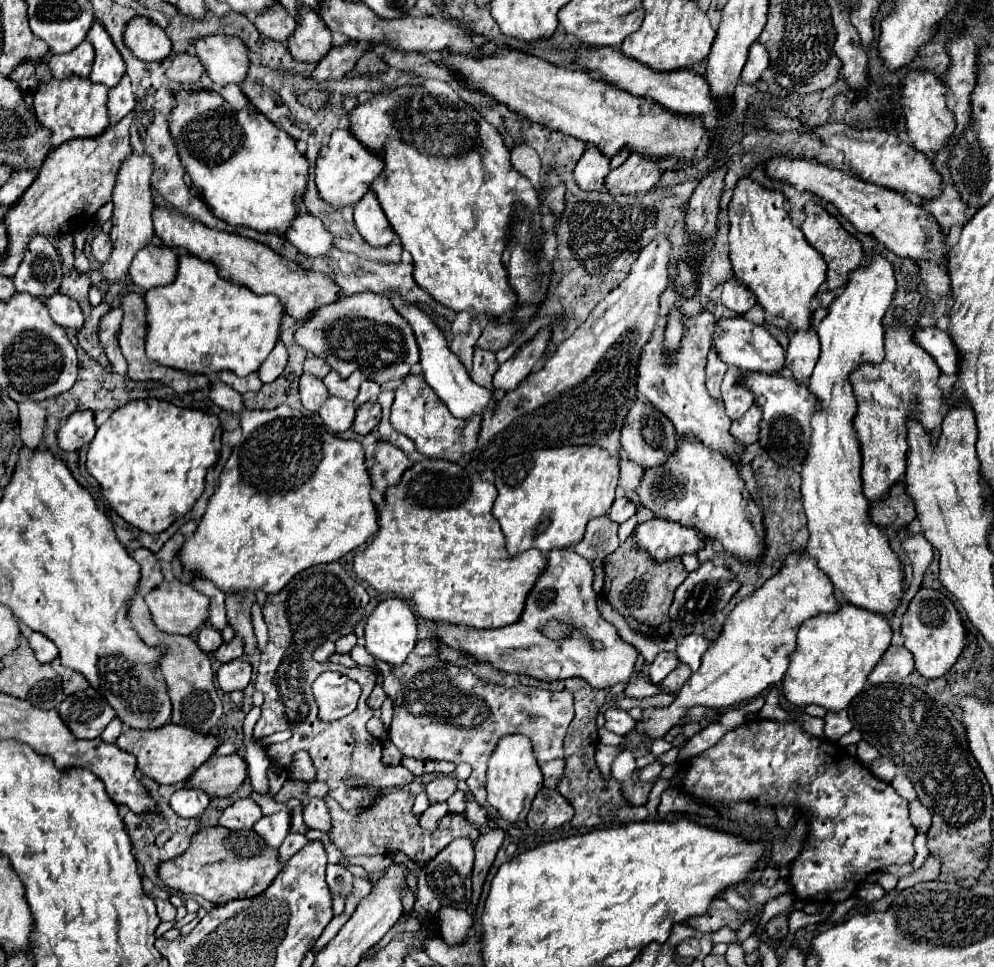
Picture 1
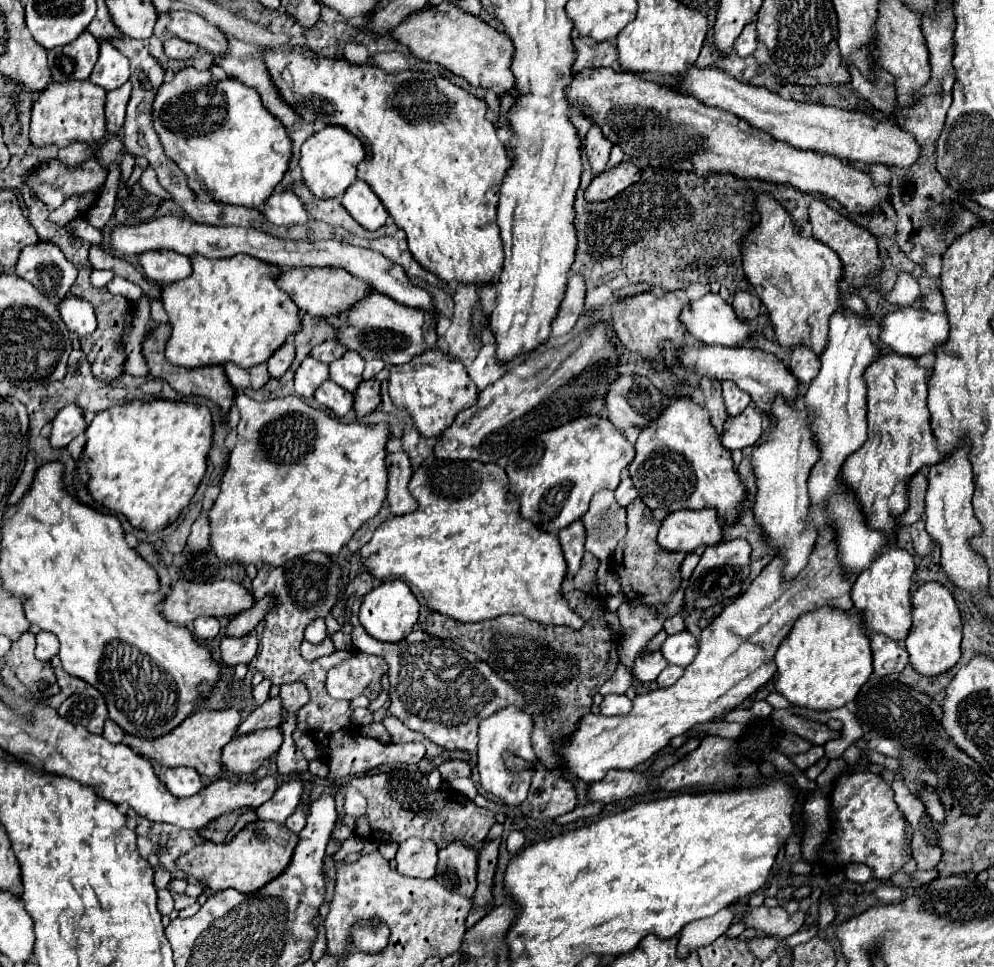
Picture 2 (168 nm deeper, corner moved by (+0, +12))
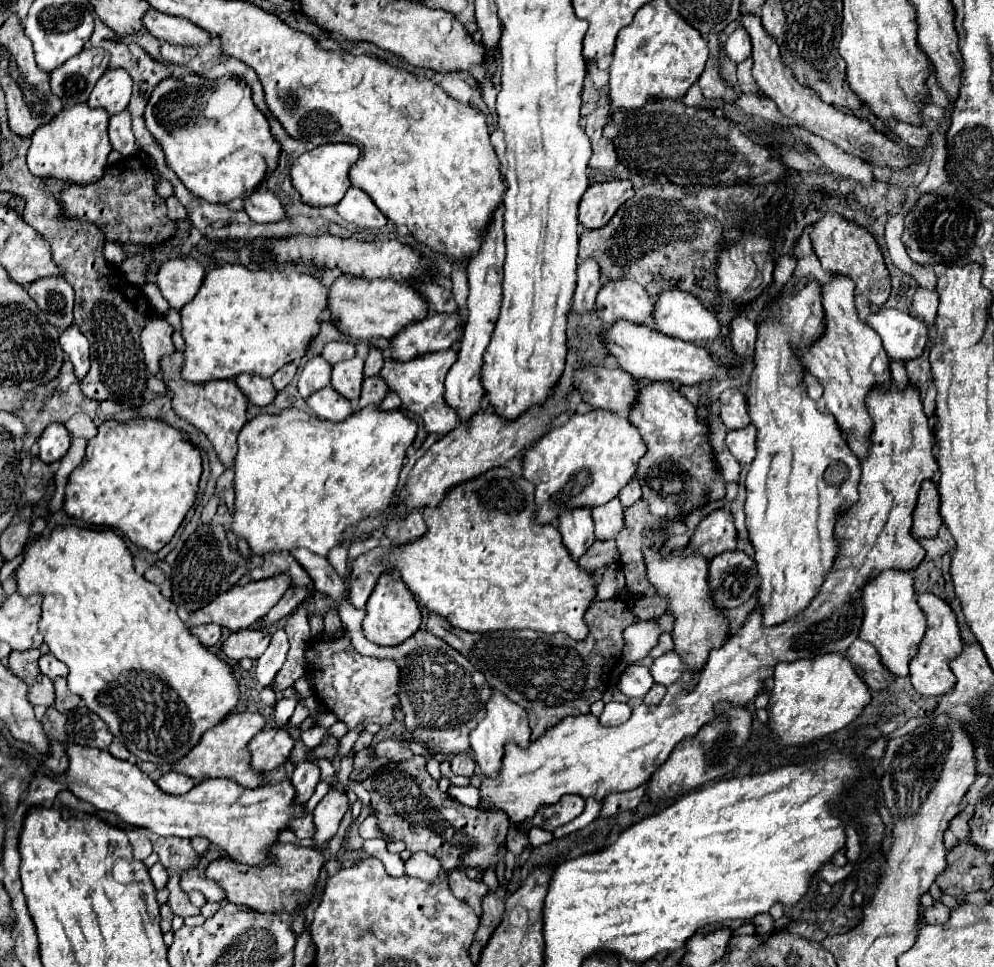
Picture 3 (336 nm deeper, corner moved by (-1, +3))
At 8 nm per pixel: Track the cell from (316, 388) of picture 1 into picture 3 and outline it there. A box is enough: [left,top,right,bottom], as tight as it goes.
[298,357,330,399]

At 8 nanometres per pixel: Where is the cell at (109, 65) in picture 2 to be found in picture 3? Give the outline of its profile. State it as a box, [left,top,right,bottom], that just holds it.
[88,69,132,115]

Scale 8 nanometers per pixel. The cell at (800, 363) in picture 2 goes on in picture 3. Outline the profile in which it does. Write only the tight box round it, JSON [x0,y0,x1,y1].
[804,373,824,401]

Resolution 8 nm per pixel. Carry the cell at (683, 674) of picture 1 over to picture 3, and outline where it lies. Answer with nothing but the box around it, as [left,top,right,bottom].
[642,685,666,705]

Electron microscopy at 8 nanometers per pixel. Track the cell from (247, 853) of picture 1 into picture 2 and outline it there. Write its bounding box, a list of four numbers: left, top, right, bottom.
[177,820,299,892]

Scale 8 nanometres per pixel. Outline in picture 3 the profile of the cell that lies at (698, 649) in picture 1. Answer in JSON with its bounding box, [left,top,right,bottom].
[650,651,684,687]

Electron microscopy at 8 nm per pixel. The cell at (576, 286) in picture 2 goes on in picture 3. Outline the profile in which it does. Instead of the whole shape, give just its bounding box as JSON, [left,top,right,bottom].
[572,259,600,313]

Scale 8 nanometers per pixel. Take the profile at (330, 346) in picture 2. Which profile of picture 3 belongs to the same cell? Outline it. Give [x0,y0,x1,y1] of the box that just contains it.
[322,341,356,365]

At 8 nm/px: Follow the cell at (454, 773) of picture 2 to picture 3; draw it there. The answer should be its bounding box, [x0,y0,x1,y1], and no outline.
[450,753,476,777]

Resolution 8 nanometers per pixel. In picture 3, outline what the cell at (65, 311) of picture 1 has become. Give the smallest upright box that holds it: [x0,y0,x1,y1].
[60,325,90,381]

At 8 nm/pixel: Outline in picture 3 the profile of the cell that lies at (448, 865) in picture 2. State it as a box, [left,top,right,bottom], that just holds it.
[450,871,488,915]

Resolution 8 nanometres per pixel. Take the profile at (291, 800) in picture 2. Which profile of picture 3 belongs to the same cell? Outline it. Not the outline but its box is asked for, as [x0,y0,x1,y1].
[292,761,320,803]

